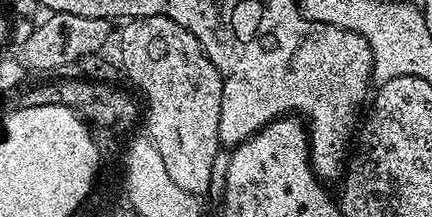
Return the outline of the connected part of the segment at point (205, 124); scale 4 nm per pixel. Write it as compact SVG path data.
M133 17L126 22L123 30L118 30L119 53L123 56L122 72L143 89L147 100L146 136L155 145L168 172L169 179L181 187L182 191L196 195L207 195L210 191L213 159L221 150L219 144L219 124L221 123L221 95L223 94L223 76L213 67L210 59L203 54L203 48L197 38L181 23L164 17Z

